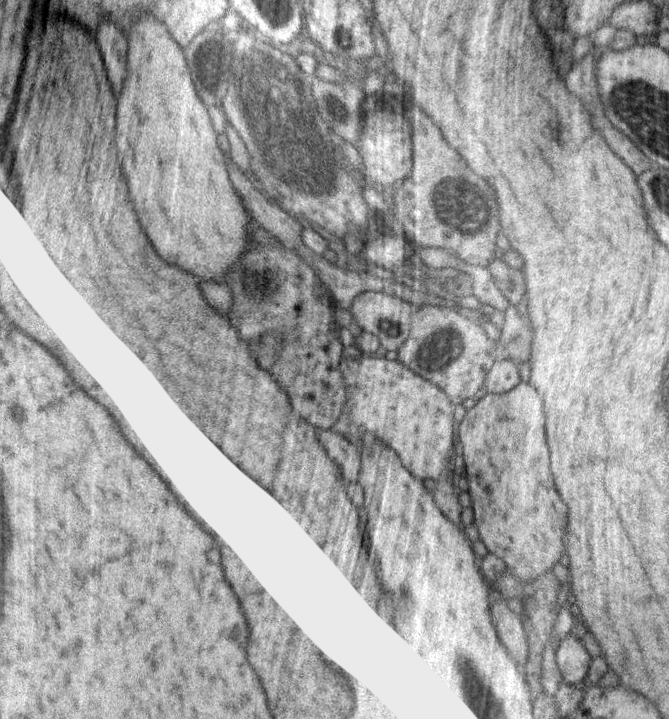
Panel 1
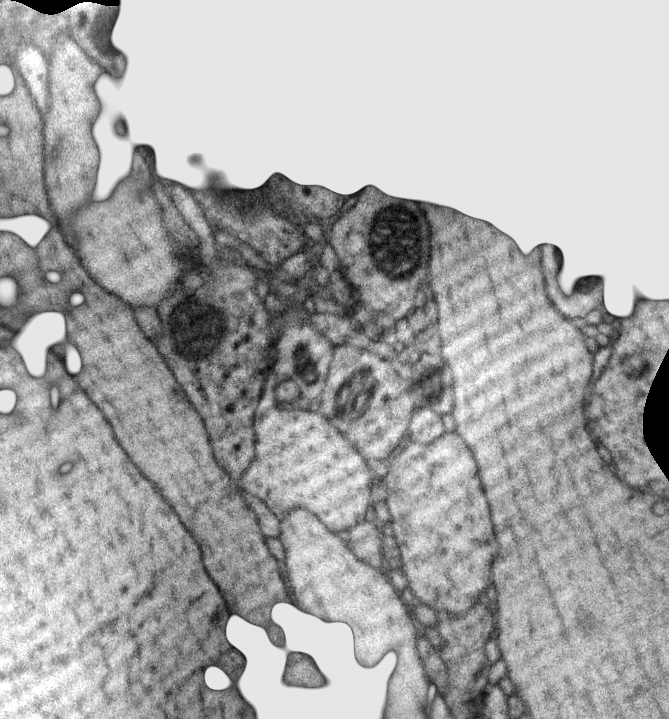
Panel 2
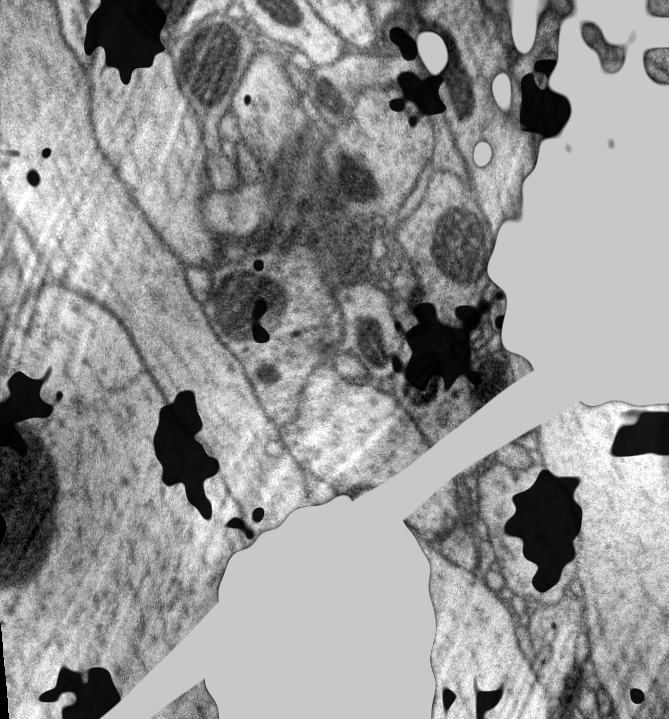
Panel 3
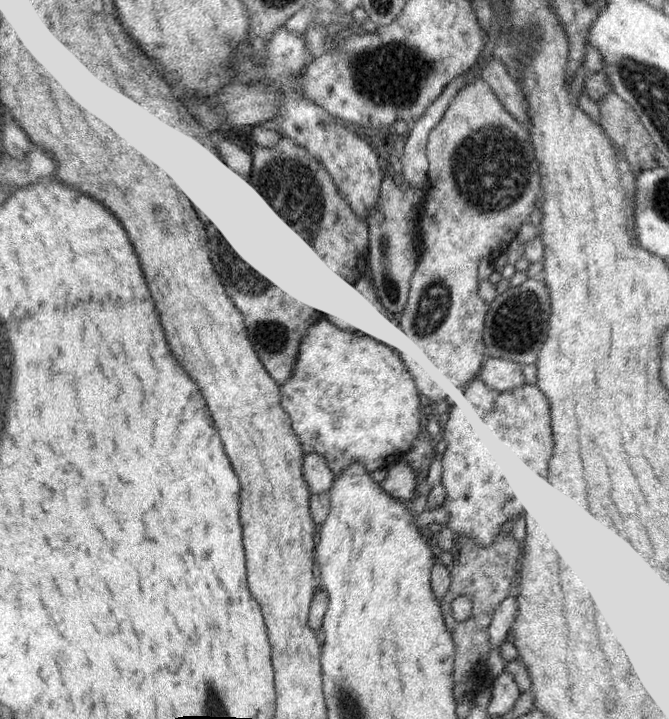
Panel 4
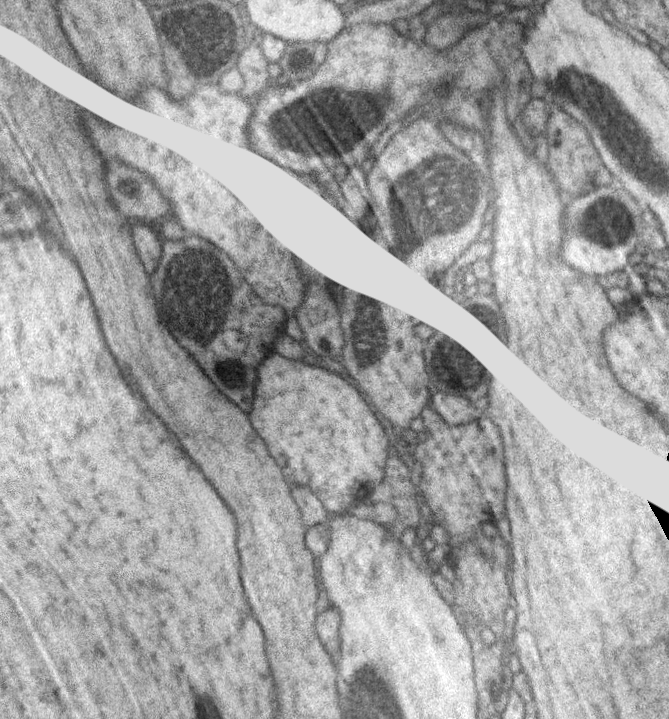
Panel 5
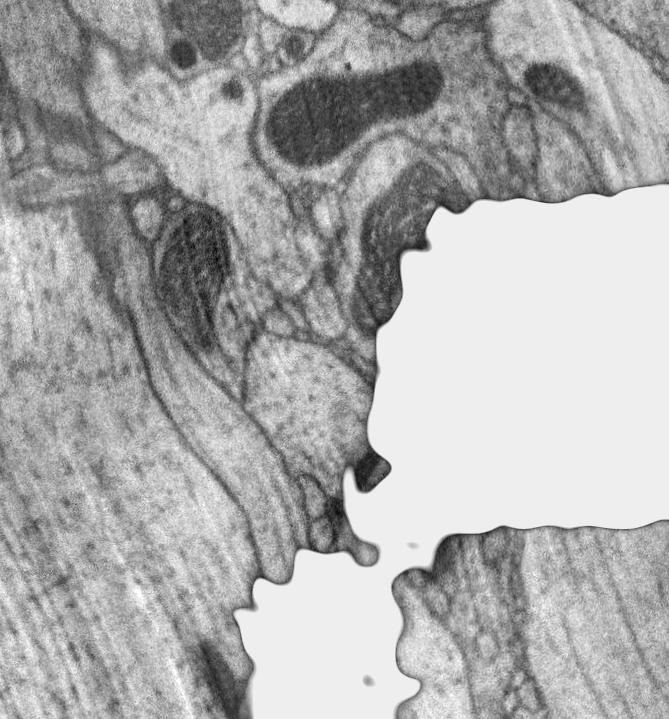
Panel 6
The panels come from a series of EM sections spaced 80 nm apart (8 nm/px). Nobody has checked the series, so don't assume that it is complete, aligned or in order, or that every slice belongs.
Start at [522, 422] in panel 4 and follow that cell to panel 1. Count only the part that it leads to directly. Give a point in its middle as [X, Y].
[516, 508]

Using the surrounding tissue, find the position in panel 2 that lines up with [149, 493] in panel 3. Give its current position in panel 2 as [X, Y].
[97, 512]

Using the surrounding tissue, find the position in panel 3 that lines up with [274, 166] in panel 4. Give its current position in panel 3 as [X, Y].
[229, 277]

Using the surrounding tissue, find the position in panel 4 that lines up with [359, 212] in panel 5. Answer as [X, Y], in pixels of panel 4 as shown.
[412, 189]

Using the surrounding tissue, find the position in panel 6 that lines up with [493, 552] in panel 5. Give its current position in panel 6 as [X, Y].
[501, 548]

